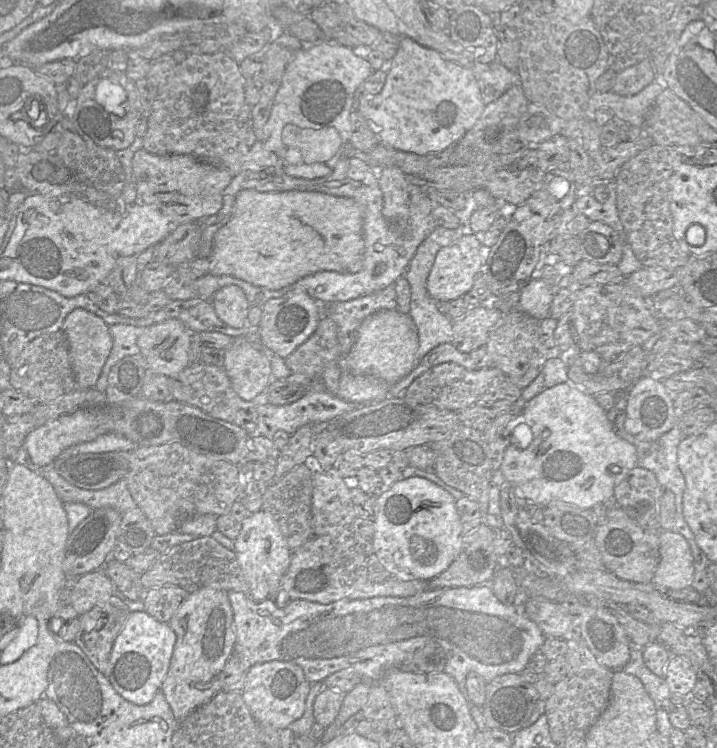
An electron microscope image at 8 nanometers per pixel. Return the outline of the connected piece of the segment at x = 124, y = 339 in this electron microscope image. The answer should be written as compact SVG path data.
M115 324L109 326L109 333L113 345L95 385L96 390L105 392L109 372L118 361L126 356L140 358L141 353L137 345L137 339L144 332L144 329L145 327L128 324Z

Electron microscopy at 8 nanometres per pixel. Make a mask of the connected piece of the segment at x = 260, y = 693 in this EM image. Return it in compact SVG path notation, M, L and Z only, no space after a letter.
M272 660L254 664L249 668L242 697L257 722L266 722L282 730L303 715L310 688L311 683L306 680L300 666L291 662Z

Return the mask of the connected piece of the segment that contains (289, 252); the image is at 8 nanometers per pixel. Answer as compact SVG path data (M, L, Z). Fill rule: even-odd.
M240 191L230 220L214 236L209 274L230 275L255 286L279 290L319 271L353 274L363 267L363 212L352 198L311 191Z

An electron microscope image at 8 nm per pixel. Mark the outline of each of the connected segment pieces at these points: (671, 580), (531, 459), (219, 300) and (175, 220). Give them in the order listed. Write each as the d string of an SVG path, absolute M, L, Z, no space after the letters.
M660 531L659 555L659 563L652 579L655 586L679 590L692 585L694 560L684 536L673 531Z
M566 382L543 389L527 402L519 402L516 413L506 427L509 445L500 466L505 481L515 489L515 496L528 503L546 506L554 500L591 509L613 496L614 488L637 465L637 451L633 444L614 432L605 411L595 397Z
M224 286L214 294L211 303L217 316L228 326L241 328L247 325L250 305L239 286Z
M139 149L132 160L137 203L155 205L173 224L201 222L222 208L222 195L233 176L224 169L184 154L154 155Z

